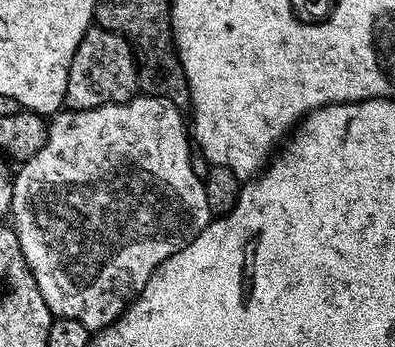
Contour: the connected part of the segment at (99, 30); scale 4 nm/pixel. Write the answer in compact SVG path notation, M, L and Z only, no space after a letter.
M92 24L85 32L77 52L73 52L73 64L69 64L69 80L63 97L68 110L92 110L127 102L140 93L139 67L135 65L135 53L117 32Z

